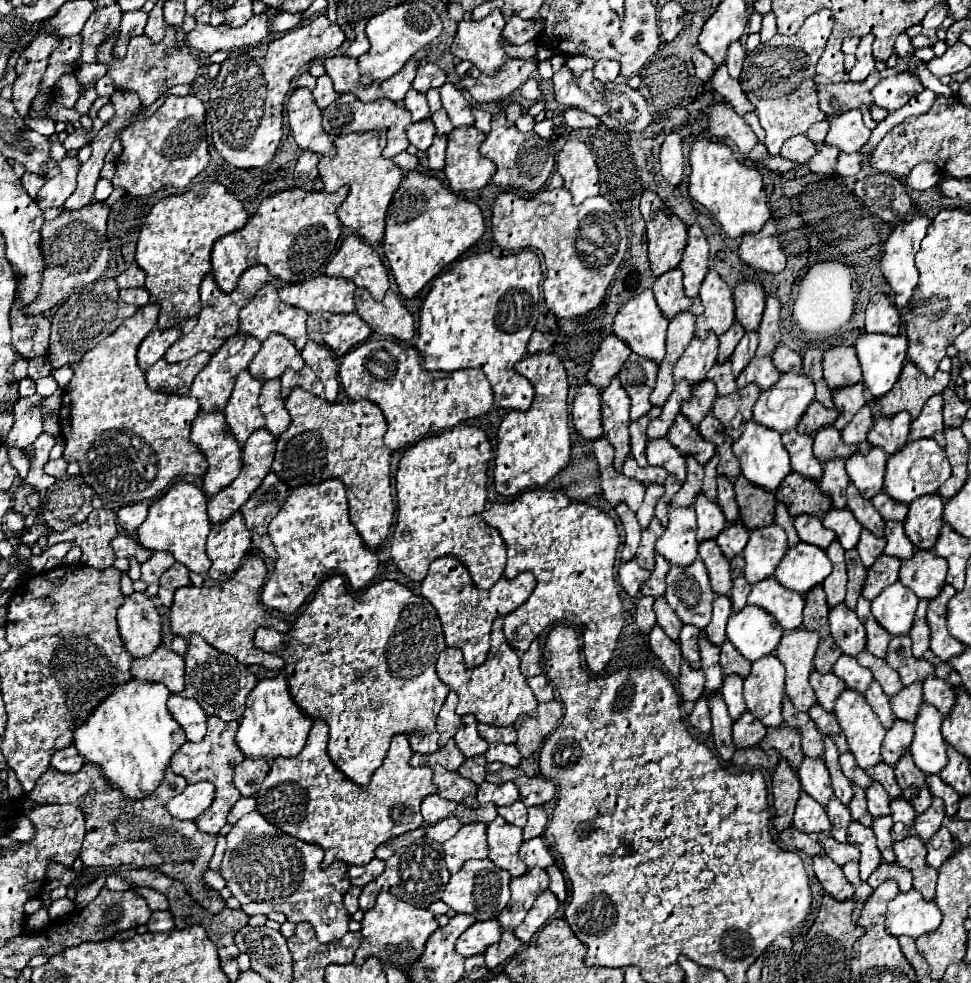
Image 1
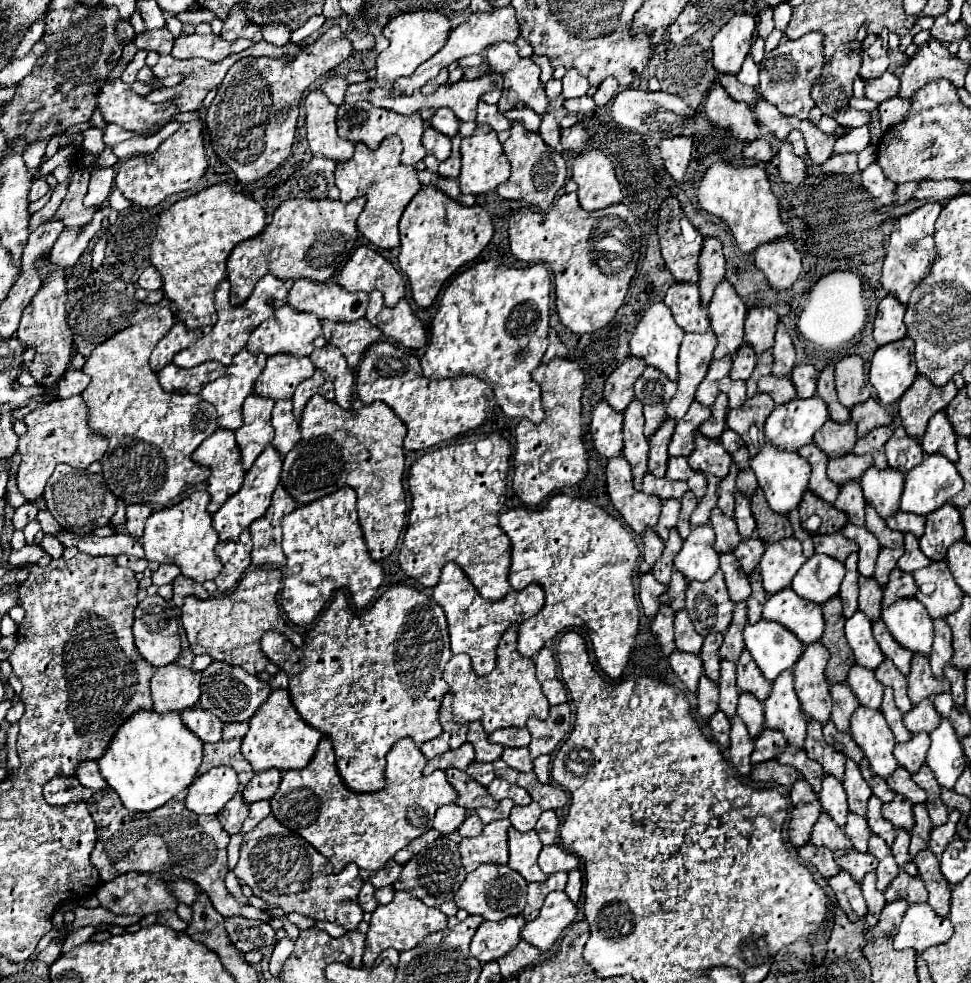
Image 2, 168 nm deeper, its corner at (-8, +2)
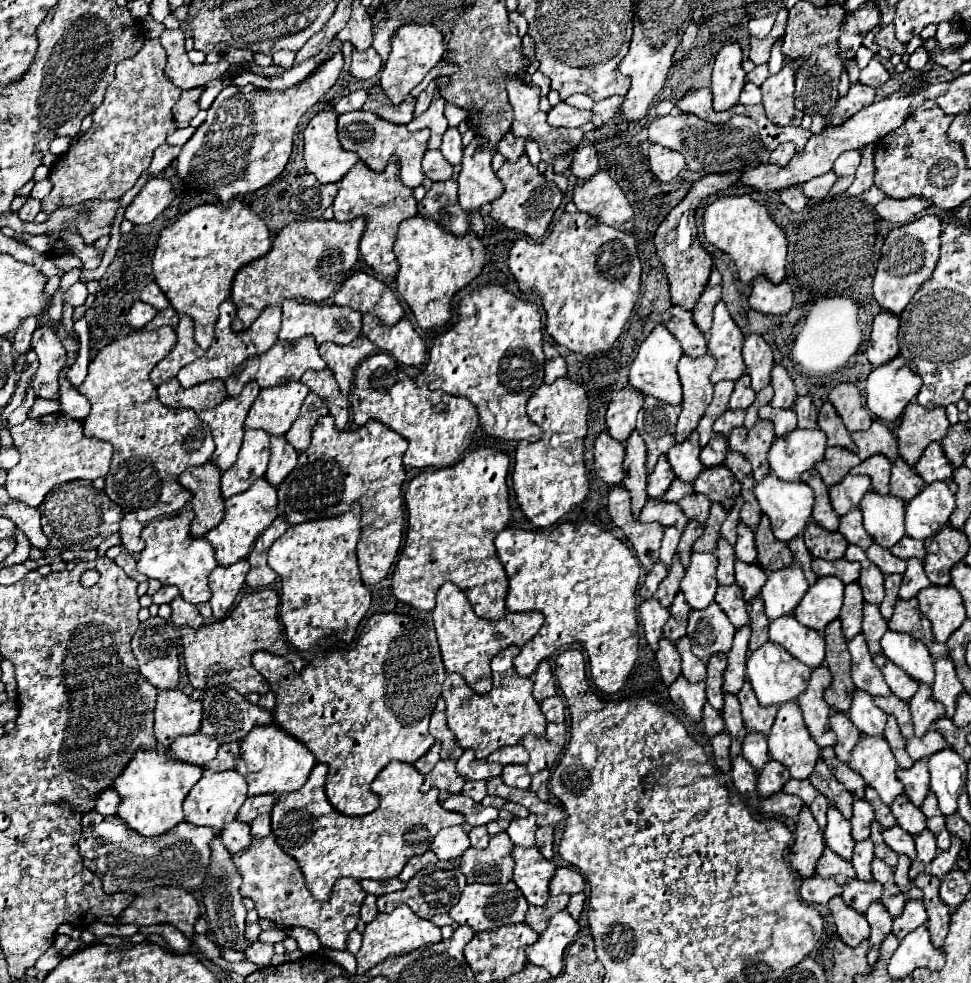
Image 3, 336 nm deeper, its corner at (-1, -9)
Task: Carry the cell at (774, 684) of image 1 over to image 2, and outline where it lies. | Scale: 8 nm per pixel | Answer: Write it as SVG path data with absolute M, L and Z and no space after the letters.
M783 672L779 680L771 686L771 696L763 702L765 726L783 732L789 744L803 748L805 740L805 714L799 706L797 694L793 690L793 674Z

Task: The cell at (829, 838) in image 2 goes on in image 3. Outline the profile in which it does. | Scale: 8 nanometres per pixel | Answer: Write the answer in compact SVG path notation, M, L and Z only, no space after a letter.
M826 849L824 855L822 855L822 859L818 861L816 873L818 873L820 877L836 877L836 875L846 875L846 877L850 877L850 879L856 877L856 871L854 871L852 863L840 859L840 857L834 855L834 851L830 851L830 849Z

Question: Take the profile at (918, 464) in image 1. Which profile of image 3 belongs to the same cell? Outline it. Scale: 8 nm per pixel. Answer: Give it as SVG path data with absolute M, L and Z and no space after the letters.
M932 483L932 485L926 485L922 489L922 493L918 497L914 497L908 505L906 505L906 535L912 537L912 539L918 539L918 541L926 541L930 539L932 535L936 535L942 527L948 525L948 519L950 519L950 513L954 511L954 495L950 493L950 489L946 487L946 483Z

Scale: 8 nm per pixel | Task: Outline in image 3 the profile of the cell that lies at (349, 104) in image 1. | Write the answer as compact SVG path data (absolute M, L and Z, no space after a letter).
M352 111L352 113L344 113L338 117L338 139L342 143L342 147L346 151L356 153L362 163L380 173L384 171L384 167L388 165L390 157L396 155L402 163L402 183L410 189L418 187L424 181L424 173L420 167L420 161L424 157L426 151L426 143L428 143L428 131L408 131L406 125L396 125L390 123L386 119L382 119L376 113L368 113L368 111Z

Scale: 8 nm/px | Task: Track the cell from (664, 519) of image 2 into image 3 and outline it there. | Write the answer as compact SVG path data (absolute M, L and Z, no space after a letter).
M668 527L664 529L664 539L662 539L662 549L660 549L660 561L664 565L672 565L672 559L678 551L678 541L680 541L680 531L676 527Z

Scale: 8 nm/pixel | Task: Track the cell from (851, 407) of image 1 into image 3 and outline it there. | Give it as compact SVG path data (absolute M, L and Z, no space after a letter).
M874 421L868 431L856 433L856 435L852 433L852 439L858 445L858 457L862 461L872 455L884 455L888 457L890 463L898 459L898 443L894 435L888 431L888 427L882 425L880 421Z

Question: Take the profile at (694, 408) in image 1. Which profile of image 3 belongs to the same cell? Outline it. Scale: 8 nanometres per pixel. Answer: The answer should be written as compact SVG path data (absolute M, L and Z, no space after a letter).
M714 435L712 441L702 449L700 461L704 463L704 467L720 467L724 465L726 453L728 453L728 441L722 435Z

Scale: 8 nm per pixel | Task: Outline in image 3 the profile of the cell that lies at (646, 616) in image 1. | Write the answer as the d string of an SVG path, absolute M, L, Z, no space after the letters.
M668 639L660 641L660 649L656 653L656 659L660 663L660 675L666 685L674 683L682 675L680 673L680 655L678 655L676 645L672 641L668 641Z

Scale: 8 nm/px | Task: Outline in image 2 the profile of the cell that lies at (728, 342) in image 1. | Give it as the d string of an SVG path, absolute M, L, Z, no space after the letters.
M743 344L743 348L739 348L739 352L735 352L733 356L733 366L731 366L731 378L733 380L747 380L751 370L755 368L755 352L749 344Z

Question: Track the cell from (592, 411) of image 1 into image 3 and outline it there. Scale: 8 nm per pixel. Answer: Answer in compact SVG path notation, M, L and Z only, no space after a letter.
M600 433L594 443L594 465L598 477L606 485L610 487L622 485L622 479L626 475L622 461L624 461L624 443L612 439L608 433Z

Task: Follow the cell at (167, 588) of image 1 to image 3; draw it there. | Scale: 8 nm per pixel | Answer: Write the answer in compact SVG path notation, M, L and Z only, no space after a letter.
M176 597L170 603L170 607L172 607L172 623L176 627L186 627L188 625L192 629L200 629L200 625L204 625L204 617L200 615L200 611L192 603L184 601L182 597Z

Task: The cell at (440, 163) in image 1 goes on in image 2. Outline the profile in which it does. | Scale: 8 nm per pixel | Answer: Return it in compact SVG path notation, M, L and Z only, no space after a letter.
M451 154L447 160L443 160L439 164L439 174L441 176L459 176L459 170L461 170L461 160L459 160L459 154Z

